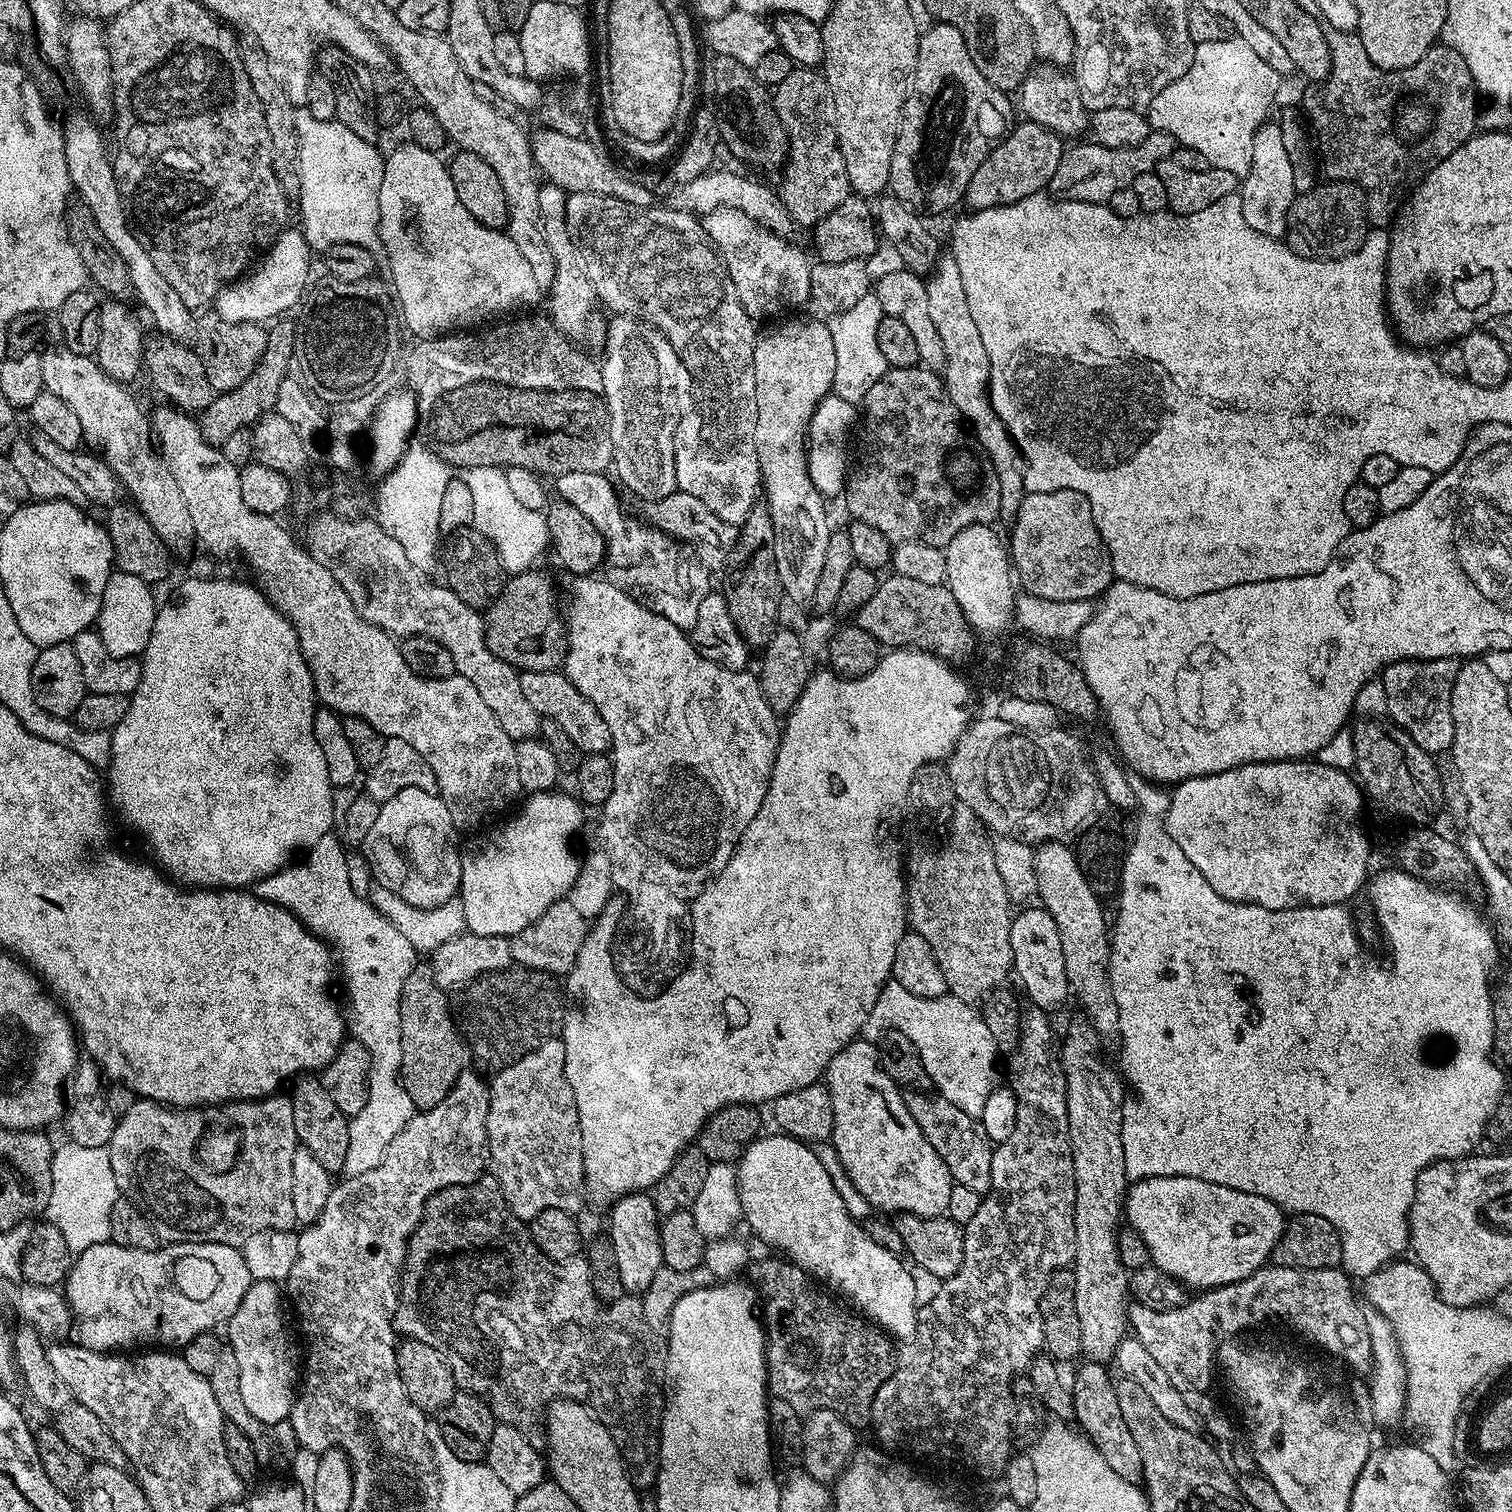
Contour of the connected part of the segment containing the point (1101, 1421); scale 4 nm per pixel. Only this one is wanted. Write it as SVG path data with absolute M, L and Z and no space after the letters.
M1084 1362L1084 1365L1077 1370L1076 1377L1070 1380L1072 1401L1074 1402L1074 1420L1079 1431L1087 1436L1088 1441L1098 1450L1098 1454L1102 1454L1102 1458L1106 1458L1106 1466L1110 1466L1110 1470L1114 1470L1114 1474L1118 1474L1118 1478L1126 1478L1126 1482L1131 1484L1140 1484L1144 1475L1142 1474L1142 1458L1138 1455L1138 1445L1134 1443L1134 1437L1130 1434L1130 1430L1126 1430L1126 1421L1122 1419L1116 1384L1114 1379L1112 1380L1113 1373L1111 1371L1108 1373L1104 1368L1107 1367L1100 1362Z

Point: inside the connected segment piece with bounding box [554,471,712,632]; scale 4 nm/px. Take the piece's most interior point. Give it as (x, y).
(654, 570)

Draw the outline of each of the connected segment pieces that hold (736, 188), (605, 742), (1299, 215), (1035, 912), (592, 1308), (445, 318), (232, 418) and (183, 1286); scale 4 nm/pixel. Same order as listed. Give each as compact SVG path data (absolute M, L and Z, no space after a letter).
M709 170L704 172L694 182L682 186L675 193L675 207L681 208L683 212L693 214L707 214L718 210L719 208L733 208L742 210L750 218L754 218L760 224L763 224L769 232L781 237L791 237L794 221L784 208L784 203L780 201L779 195L772 192L764 184L759 184L756 180L747 180L744 176L739 176L736 172L716 172Z
M563 671L520 672L520 681L522 682L522 694L526 694L530 706L534 706L534 710L543 719L558 722L558 726L562 726L563 732L574 741L574 746L578 746L582 754L607 753L611 749L610 726L606 726L606 718L598 714L594 702L590 702L583 696Z
M1345 180L1317 183L1309 192L1299 193L1288 211L1286 243L1293 252L1311 260L1337 260L1356 251L1362 243L1356 233L1356 219L1362 212L1362 193L1358 185Z
M1025 907L1025 912L1017 911L1010 926L1014 976L1020 979L1020 984L1028 995L1029 1005L1053 1010L1070 996L1066 982L1066 962L1062 962L1062 938L1058 938L1058 926L1044 907L1030 907Z
M485 1174L474 1184L450 1186L438 1190L428 1200L420 1225L408 1239L408 1253L404 1259L404 1266L400 1270L400 1302L396 1305L396 1330L401 1337L418 1342L426 1342L426 1346L434 1346L444 1355L444 1360L450 1366L457 1385L463 1391L473 1392L487 1400L493 1416L501 1424L509 1424L523 1429L524 1424L532 1420L536 1411L543 1409L554 1400L577 1400L584 1404L601 1422L614 1438L618 1446L628 1474L637 1489L651 1489L656 1483L656 1475L660 1469L660 1420L664 1417L664 1401L666 1399L666 1369L668 1366L668 1349L666 1340L657 1329L646 1322L644 1301L639 1295L625 1294L620 1300L609 1303L607 1307L595 1296L594 1286L591 1284L591 1271L587 1259L573 1258L563 1262L551 1260L538 1250L532 1241L529 1225L525 1221L512 1215L508 1209L506 1198L502 1194L500 1184L495 1176Z
M400 144L392 153L387 153L382 190L378 190L380 243L382 252L388 255L388 270L392 274L390 284L398 301L403 327L407 331L409 328L417 341L437 340L440 336L475 329L480 326L475 324L499 312L516 312L538 303L542 295L530 264L522 258L507 231L482 226L482 222L475 220L470 210L462 206L447 163L440 159L437 153L422 150L417 144Z
M277 319L267 329L268 349L256 369L234 390L219 393L215 400L199 413L200 432L209 444L221 446L228 441L234 430L255 425L257 420L264 419L277 407L276 395L280 392L280 383L283 382L284 375L288 372L288 363L292 360L292 335L296 332L295 322L288 319Z
M107 1242L90 1246L85 1252L79 1253L75 1257L72 1267L68 1269L66 1283L63 1285L62 1291L68 1301L68 1309L72 1312L75 1343L88 1348L91 1352L116 1354L121 1350L136 1350L141 1346L151 1346L156 1350L183 1349L184 1345L191 1342L198 1334L219 1329L219 1324L220 1327L227 1325L228 1320L234 1314L234 1310L238 1310L238 1306L252 1282L252 1275L250 1270L246 1270L244 1254L240 1248L231 1248L225 1244L211 1244L210 1242L186 1242L185 1244L165 1243L154 1250L138 1250L137 1248L127 1248L121 1244Z

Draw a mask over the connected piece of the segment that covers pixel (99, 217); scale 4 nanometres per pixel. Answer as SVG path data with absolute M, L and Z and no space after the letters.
M72 116L68 121L63 121L62 131L66 166L70 170L75 195L83 204L90 206L90 214L94 214L98 230L106 234L106 242L110 242L110 246L116 251L116 256L126 262L135 299L138 298L144 303L145 310L152 315L153 322L160 331L164 332L162 334L165 337L177 342L187 341L187 336L189 339L194 332L193 309L188 308L170 287L170 282L166 282L166 278L158 274L158 266L154 266L150 254L146 254L142 242L138 242L135 231L130 227L128 209L124 207L124 199L115 180L112 164L105 156L105 146L101 143L98 127L80 122L78 117Z

